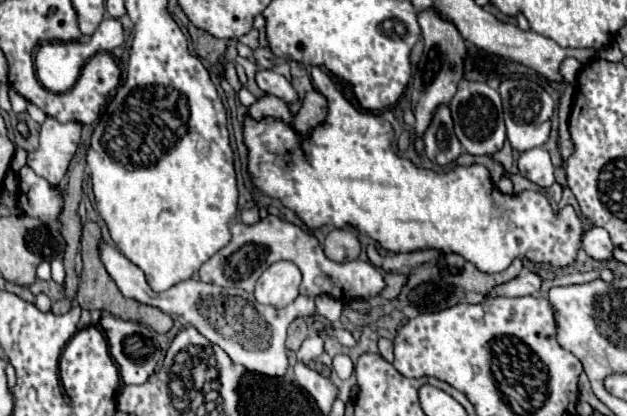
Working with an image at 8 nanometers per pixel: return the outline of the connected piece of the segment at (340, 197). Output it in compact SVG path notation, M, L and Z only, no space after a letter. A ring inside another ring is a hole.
M328 102L328 118L324 126L318 126L308 138L294 132L288 124L272 118L244 122L244 142L248 146L248 170L254 176L254 184L268 196L282 200L282 204L294 210L308 228L320 226L354 226L378 240L384 250L408 252L438 248L444 252L456 252L468 262L476 264L486 274L502 272L518 256L526 256L532 262L548 262L552 266L568 266L574 262L580 250L582 232L592 228L590 220L578 218L572 206L562 208L558 214L550 208L550 202L540 192L522 192L518 196L500 194L492 186L488 170L484 166L456 166L446 174L432 170L420 170L410 160L396 156L392 150L394 130L388 120L378 114L364 112L352 102Z

